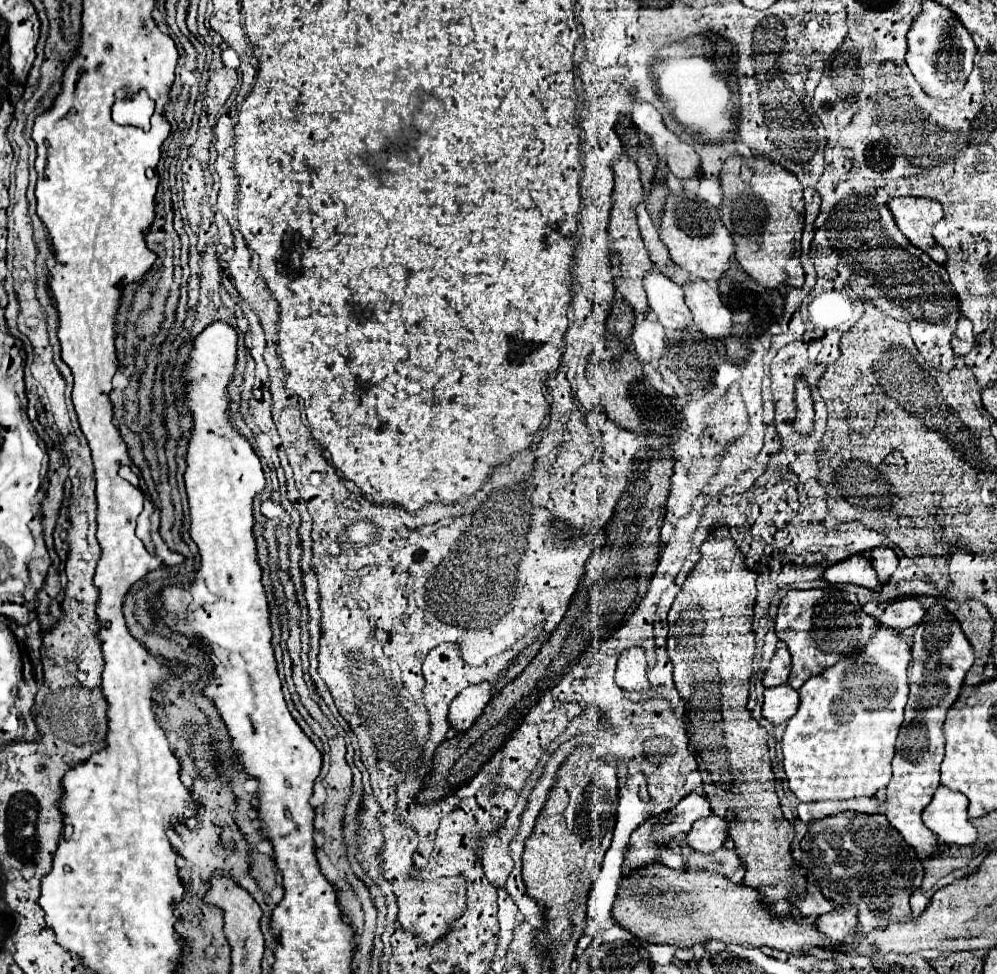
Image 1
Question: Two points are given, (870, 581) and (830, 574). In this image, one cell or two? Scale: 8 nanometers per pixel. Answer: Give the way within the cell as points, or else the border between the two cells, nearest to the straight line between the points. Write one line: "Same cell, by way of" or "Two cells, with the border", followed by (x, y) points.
Same cell, by way of (850, 571)

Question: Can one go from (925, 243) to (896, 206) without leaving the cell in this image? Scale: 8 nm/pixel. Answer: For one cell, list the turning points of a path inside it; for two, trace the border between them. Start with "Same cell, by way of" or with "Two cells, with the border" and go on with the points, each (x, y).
Same cell, by way of (908, 226)

